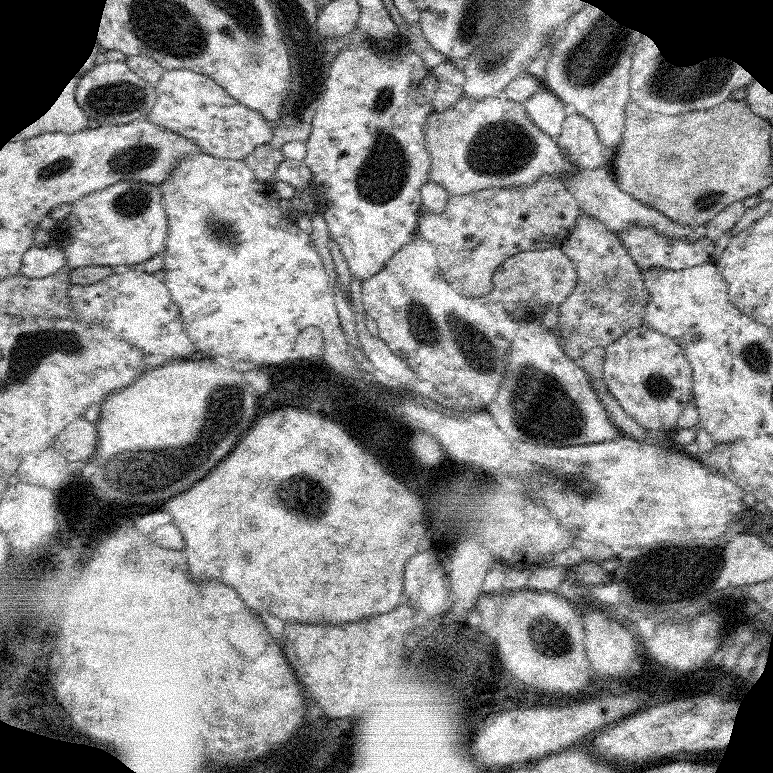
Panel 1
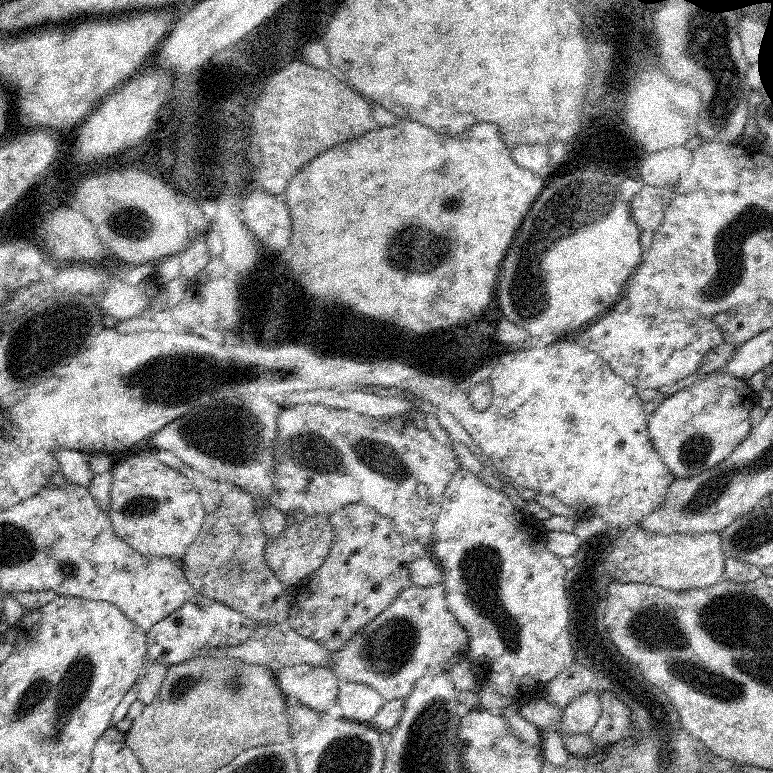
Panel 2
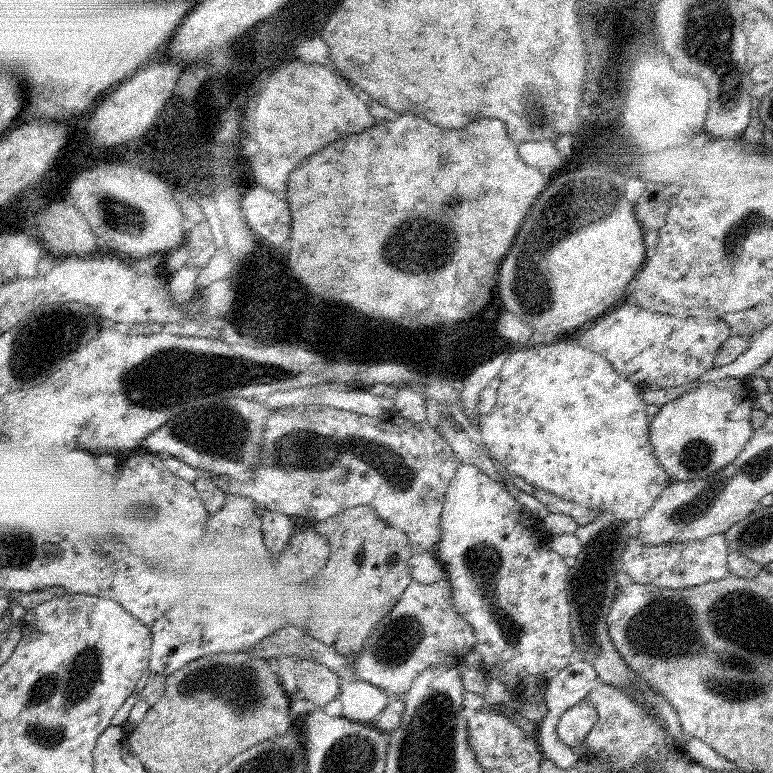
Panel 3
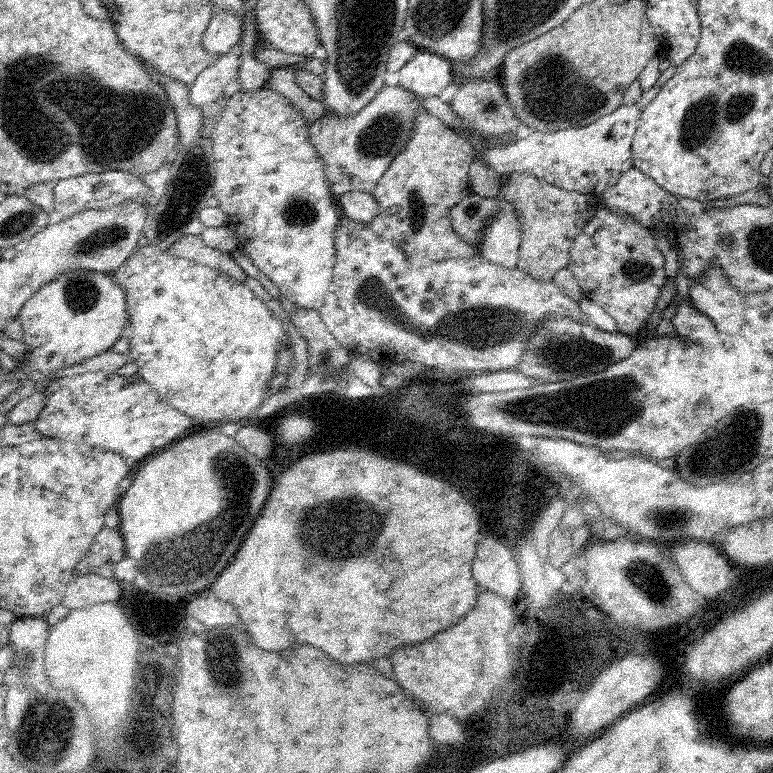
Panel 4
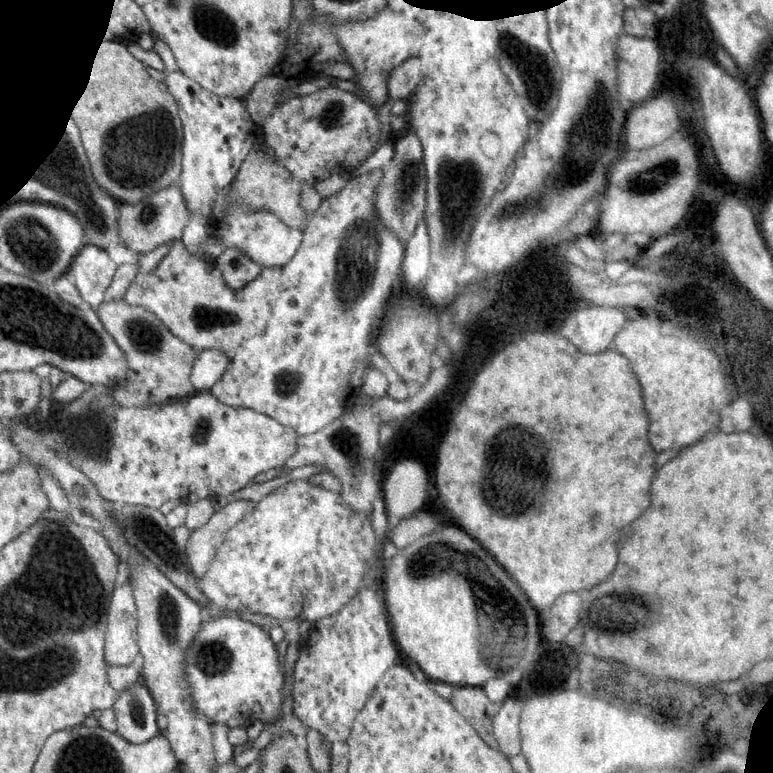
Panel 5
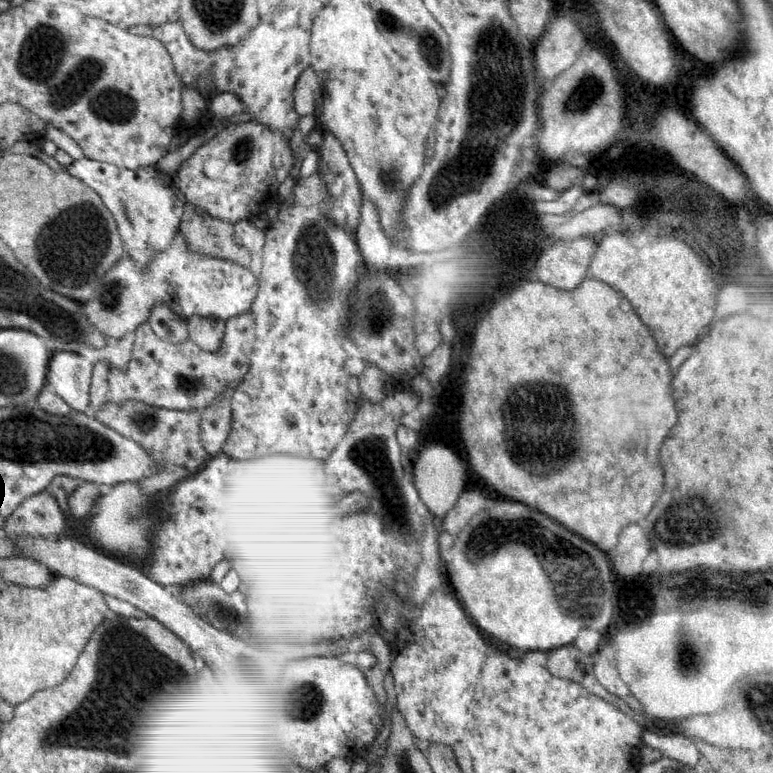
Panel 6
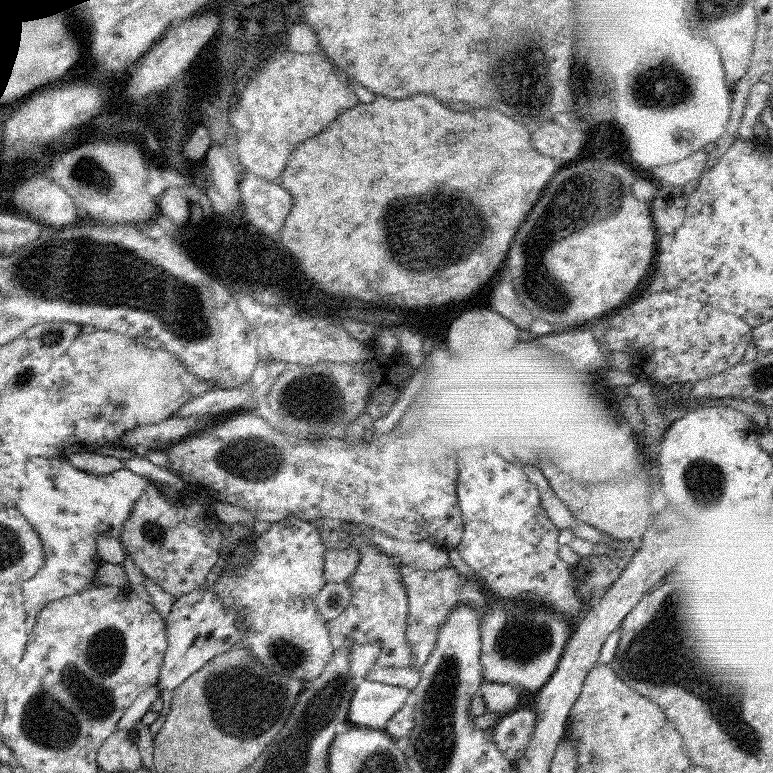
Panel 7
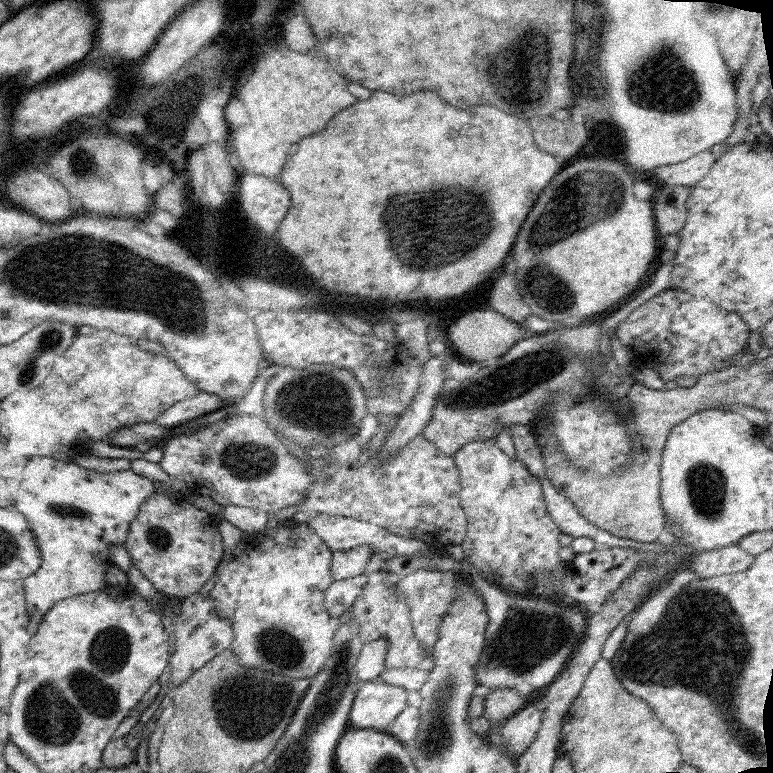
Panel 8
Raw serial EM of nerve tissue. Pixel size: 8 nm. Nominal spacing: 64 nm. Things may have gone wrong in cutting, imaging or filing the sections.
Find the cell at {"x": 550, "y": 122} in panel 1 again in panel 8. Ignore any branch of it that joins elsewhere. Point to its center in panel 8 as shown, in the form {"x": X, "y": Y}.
{"x": 378, "y": 705}

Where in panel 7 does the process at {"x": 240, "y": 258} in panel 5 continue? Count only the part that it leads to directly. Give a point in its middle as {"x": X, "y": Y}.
{"x": 340, "y": 565}

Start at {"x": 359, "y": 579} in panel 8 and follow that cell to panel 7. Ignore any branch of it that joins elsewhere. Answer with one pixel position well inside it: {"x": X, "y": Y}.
{"x": 334, "y": 599}

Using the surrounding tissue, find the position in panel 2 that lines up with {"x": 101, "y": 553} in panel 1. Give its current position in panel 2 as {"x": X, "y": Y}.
{"x": 576, "y": 116}

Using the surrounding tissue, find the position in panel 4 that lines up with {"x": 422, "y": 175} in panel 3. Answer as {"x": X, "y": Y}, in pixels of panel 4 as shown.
{"x": 339, "y": 596}

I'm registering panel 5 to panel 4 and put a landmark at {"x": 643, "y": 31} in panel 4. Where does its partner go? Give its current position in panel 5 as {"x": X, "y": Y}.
{"x": 107, "y": 49}

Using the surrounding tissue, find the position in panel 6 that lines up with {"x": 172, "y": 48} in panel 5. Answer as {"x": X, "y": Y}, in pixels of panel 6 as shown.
{"x": 74, "y": 136}

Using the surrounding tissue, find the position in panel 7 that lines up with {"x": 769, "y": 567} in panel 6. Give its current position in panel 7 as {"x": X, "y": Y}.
{"x": 573, "y": 7}

